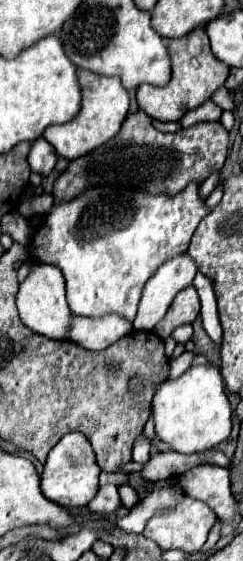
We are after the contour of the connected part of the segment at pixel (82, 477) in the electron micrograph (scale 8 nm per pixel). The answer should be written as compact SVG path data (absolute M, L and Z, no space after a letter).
M70 432L50 450L48 460L44 464L40 488L48 500L72 510L86 506L96 496L98 476L100 476L100 468L96 464L96 456L92 452L90 442L86 440L86 436L80 436L78 432Z

